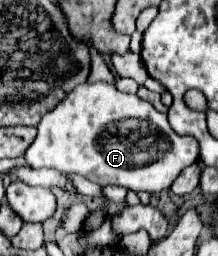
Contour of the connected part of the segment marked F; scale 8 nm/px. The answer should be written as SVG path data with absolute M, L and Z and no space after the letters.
M86 82L86 84L76 86L54 110L50 110L48 114L42 116L42 120L40 120L40 124L38 124L38 136L36 136L36 140L32 142L32 146L26 150L24 156L26 156L26 160L28 160L28 164L30 164L32 168L54 168L54 170L58 170L58 172L76 172L76 174L82 174L84 178L88 178L88 180L92 180L92 182L96 182L96 184L100 184L100 186L114 184L114 186L130 188L130 190L134 190L134 192L142 192L142 190L144 190L144 192L154 194L154 192L168 190L170 184L174 182L174 178L176 178L186 166L190 166L192 162L198 160L198 144L196 144L196 140L194 140L192 136L178 136L178 134L170 128L166 114L158 112L150 102L138 98L136 94L124 94L124 92L116 90L116 86L106 84L106 82L96 82L96 84L88 84L88 82Z

